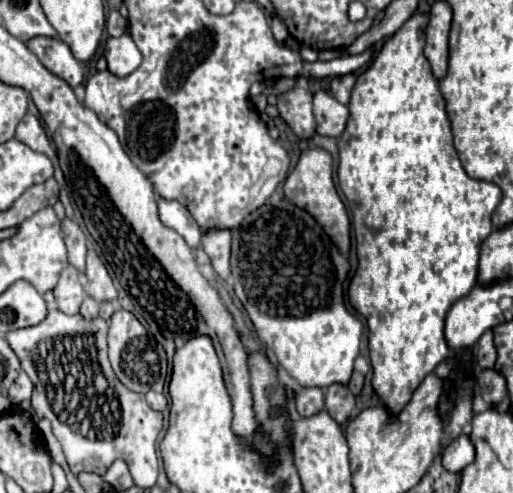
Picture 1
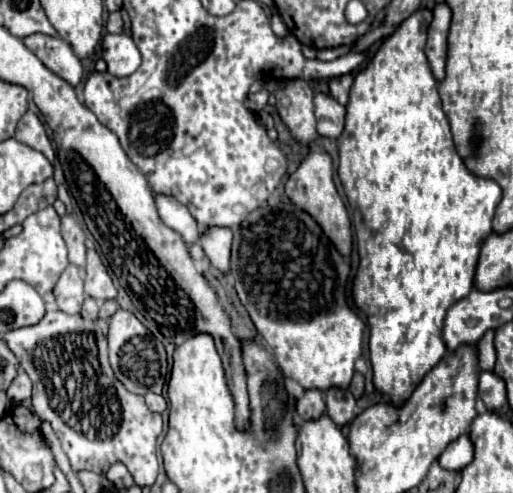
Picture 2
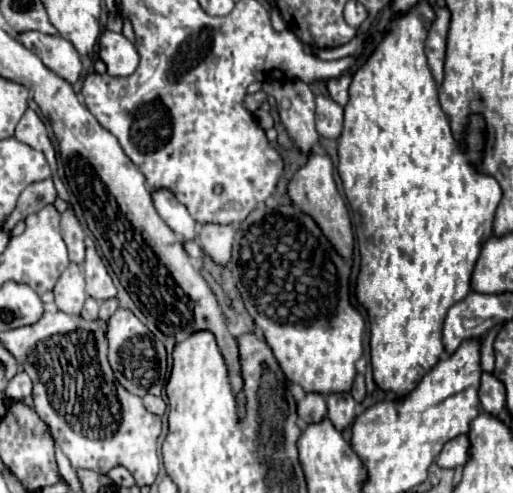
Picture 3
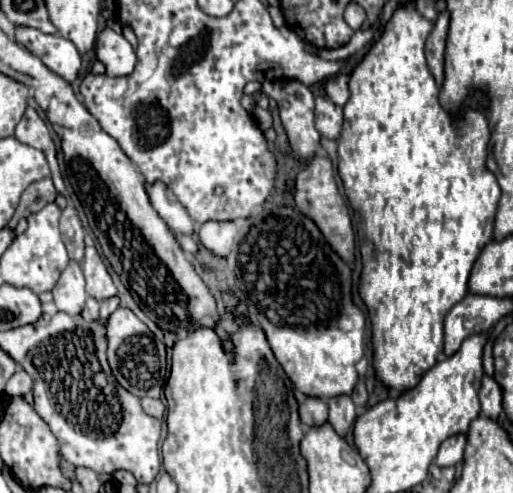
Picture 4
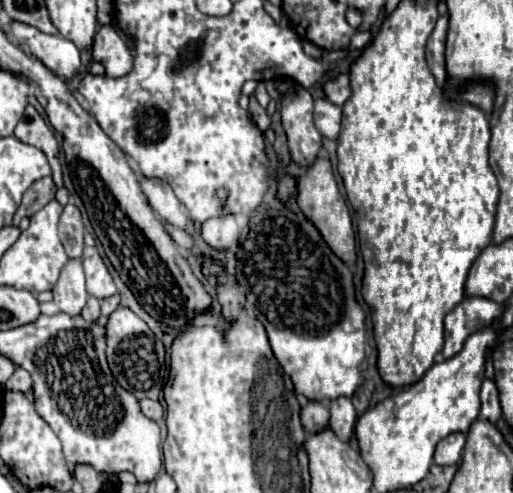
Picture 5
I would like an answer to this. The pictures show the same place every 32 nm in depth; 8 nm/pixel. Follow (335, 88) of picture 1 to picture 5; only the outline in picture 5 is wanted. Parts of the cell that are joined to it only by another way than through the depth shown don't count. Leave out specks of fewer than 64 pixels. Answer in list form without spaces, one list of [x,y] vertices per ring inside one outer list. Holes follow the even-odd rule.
[[[338,74],[338,76],[330,78],[324,84],[324,94],[326,94],[326,98],[332,104],[342,106],[350,98],[350,80],[348,80],[348,74]]]

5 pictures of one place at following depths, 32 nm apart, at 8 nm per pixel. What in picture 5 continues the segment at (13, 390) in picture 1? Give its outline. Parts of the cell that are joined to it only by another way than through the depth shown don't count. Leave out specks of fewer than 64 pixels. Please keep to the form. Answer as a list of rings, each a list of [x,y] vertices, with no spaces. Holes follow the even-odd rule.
[[[16,368],[12,378],[6,382],[8,390],[20,390],[20,392],[30,392],[32,390],[32,378],[24,368]]]

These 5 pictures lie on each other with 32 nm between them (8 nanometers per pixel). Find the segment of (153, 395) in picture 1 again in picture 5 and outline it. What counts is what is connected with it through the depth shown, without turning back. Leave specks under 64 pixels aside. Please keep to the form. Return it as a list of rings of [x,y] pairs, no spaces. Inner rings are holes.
[[[148,398],[140,400],[140,410],[142,410],[142,414],[146,418],[152,418],[154,422],[160,422],[162,420],[162,414],[164,414],[160,402],[154,402],[154,400],[148,400]]]

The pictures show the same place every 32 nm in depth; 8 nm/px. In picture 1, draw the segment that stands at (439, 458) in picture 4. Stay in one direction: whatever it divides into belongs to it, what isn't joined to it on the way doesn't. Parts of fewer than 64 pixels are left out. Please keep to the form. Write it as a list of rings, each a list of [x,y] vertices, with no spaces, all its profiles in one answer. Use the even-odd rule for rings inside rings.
[[[466,434],[452,440],[442,452],[442,466],[450,472],[462,472],[472,462],[474,462],[474,444]]]

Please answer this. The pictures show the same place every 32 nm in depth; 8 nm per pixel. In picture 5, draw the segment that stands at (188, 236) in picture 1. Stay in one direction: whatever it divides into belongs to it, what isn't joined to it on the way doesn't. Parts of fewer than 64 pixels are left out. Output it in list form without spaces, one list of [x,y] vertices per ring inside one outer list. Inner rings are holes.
[[[140,174],[140,188],[144,190],[144,196],[160,218],[182,230],[190,228],[192,220],[188,218],[188,212],[184,210],[184,206],[180,206],[178,198],[172,194],[172,188],[166,182],[160,182],[160,178],[144,178]]]

